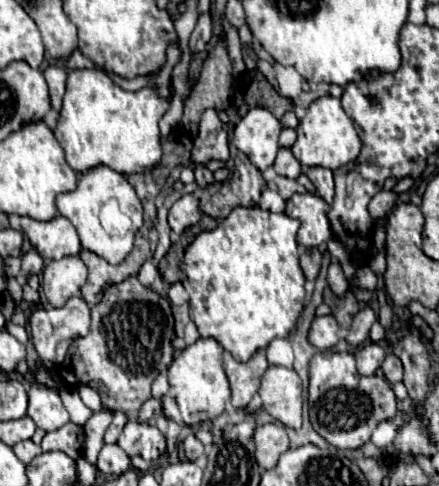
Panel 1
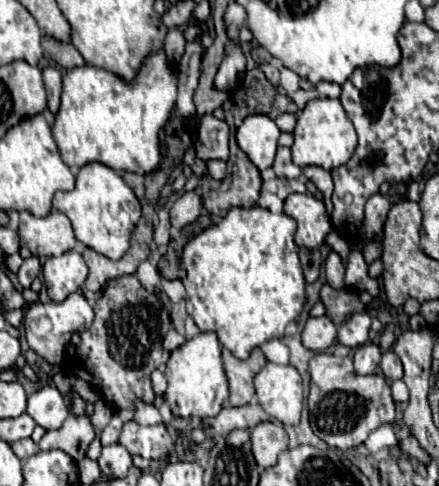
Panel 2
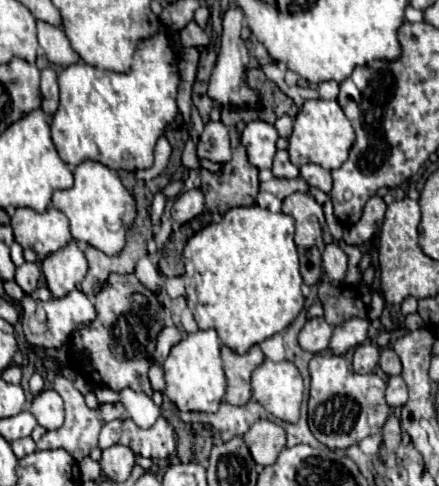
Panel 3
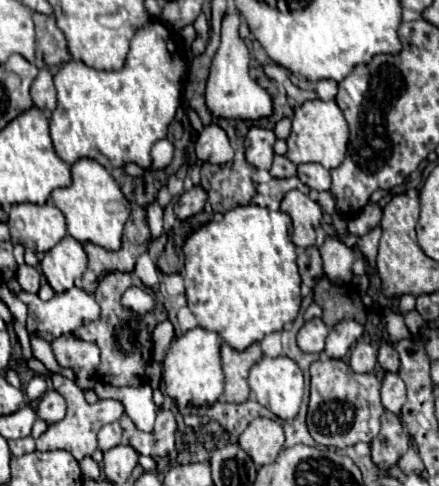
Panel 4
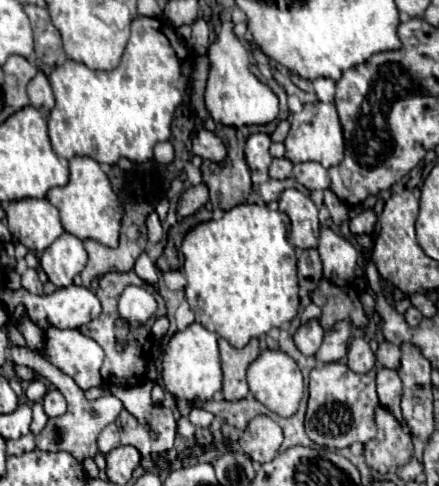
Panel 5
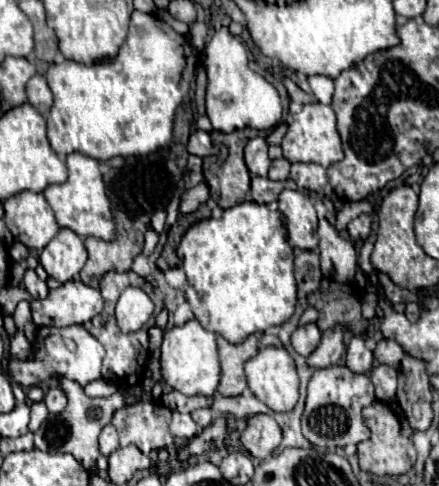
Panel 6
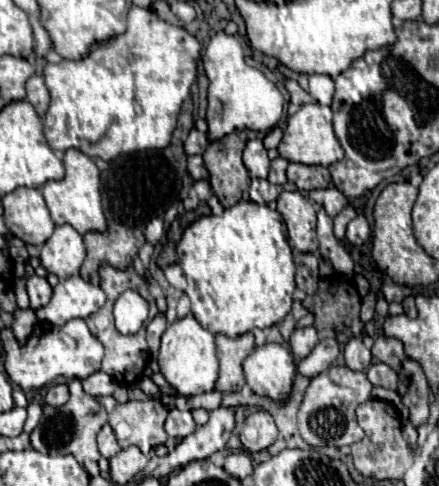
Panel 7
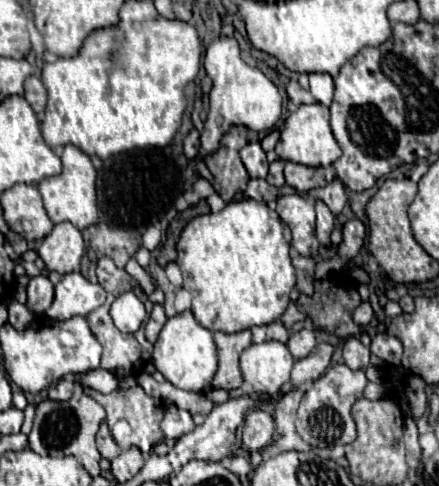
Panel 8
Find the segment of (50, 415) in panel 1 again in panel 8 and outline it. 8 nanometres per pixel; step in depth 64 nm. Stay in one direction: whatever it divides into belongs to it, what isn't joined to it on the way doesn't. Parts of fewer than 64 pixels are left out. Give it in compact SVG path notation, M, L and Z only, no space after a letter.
M58 380L48 388L48 398L50 400L68 400L74 392L74 382L72 380Z

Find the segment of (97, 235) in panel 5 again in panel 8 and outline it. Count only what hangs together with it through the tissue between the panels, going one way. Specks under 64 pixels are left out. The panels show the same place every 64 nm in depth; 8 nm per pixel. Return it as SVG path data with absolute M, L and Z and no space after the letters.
M66 144L64 152L62 152L62 172L58 176L44 178L38 184L38 192L42 196L42 202L44 202L44 208L50 216L50 220L54 224L68 220L68 222L76 224L76 228L80 228L80 230L96 224L98 208L96 208L96 184L94 182L96 182L96 170L94 170L90 158L80 148Z

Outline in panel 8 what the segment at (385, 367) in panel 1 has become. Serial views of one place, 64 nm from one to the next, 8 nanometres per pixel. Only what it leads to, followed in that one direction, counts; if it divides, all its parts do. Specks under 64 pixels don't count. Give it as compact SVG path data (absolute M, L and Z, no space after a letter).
M376 334L372 338L372 344L370 344L370 352L380 358L382 362L390 364L392 368L402 368L400 364L400 358L402 358L402 344L396 336L390 336L390 334Z

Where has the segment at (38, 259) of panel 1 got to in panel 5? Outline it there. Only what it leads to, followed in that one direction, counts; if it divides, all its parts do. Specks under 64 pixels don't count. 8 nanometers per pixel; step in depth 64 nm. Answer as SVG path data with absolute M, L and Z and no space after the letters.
M26 268L26 272L22 274L22 286L32 294L44 294L44 286L38 280L36 270L32 270L32 268Z

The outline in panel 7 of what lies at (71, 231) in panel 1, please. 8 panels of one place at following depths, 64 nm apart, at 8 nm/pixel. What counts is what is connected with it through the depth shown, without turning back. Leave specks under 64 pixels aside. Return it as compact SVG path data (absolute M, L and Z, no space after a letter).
M16 188L2 198L2 206L8 230L26 244L40 246L52 236L56 224L38 188Z

